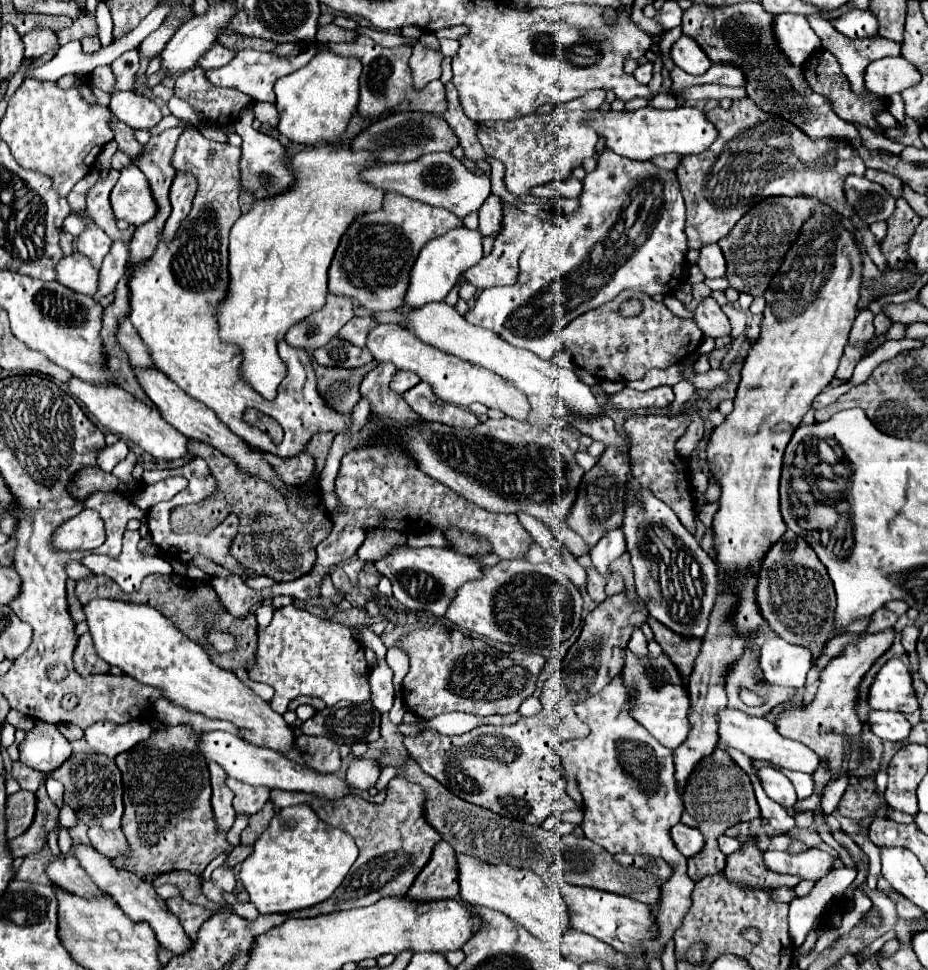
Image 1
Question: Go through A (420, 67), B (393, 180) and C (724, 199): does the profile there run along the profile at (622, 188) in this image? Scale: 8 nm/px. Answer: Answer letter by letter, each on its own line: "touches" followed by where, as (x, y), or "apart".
A: apart
B: apart
C: touches (685, 208)

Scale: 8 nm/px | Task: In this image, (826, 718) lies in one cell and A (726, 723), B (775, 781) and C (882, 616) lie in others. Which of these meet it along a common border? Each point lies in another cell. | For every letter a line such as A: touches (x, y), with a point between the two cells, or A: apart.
A: touches (800, 741)
B: apart
C: touches (880, 630)

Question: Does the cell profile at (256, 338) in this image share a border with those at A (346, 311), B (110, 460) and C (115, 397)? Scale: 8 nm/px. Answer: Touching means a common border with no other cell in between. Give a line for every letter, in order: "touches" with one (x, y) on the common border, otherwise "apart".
A: touches (307, 315)
B: apart
C: apart

